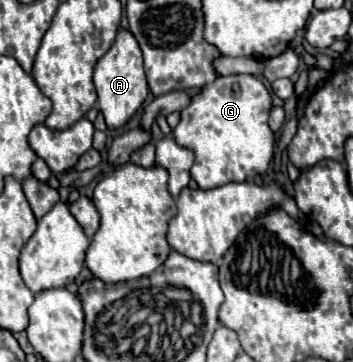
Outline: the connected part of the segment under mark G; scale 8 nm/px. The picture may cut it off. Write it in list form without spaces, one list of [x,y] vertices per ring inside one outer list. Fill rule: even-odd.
[[[247,73],[221,75],[191,97],[191,103],[181,111],[173,137],[179,145],[189,147],[195,153],[191,177],[197,181],[199,189],[247,181],[269,169],[275,143],[275,135],[267,125],[271,107],[273,97],[265,83]]]

